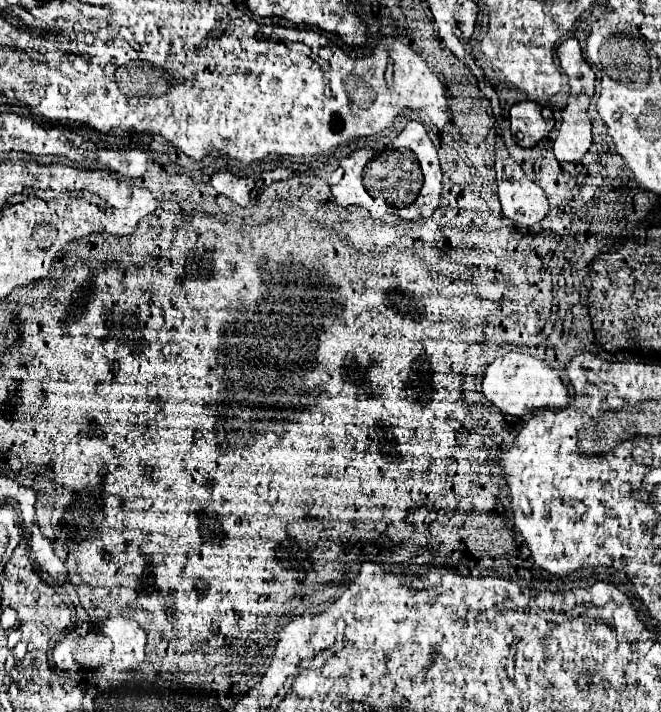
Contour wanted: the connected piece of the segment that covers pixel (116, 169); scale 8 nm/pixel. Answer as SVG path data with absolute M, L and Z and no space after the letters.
M138 148L126 151L100 149L97 150L96 161L101 168L109 168L111 172L123 177L142 177L147 170L148 157L146 153Z

